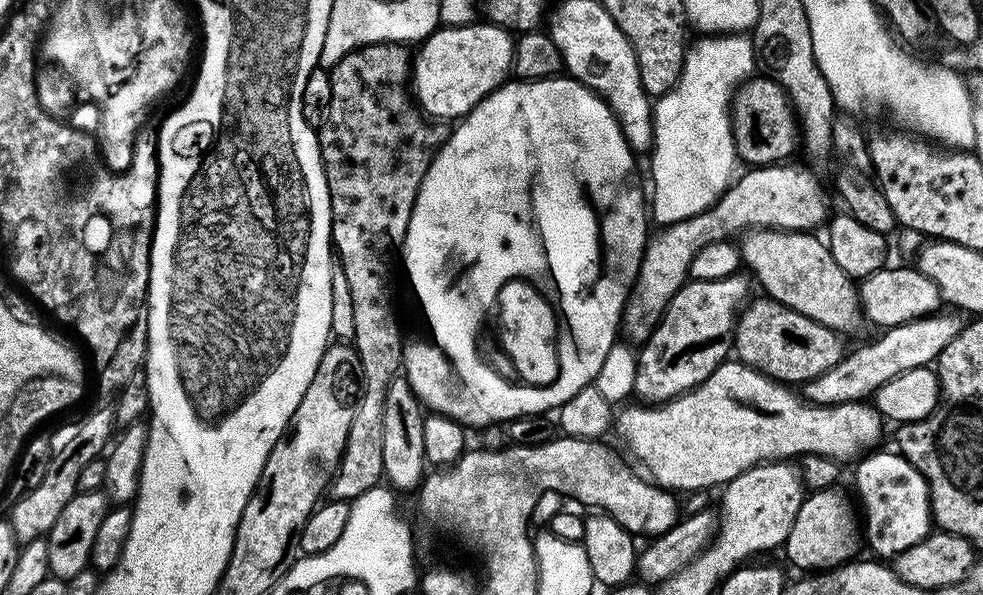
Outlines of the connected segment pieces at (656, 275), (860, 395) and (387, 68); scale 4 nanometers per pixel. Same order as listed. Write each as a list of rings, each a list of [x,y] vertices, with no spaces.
[[[779,163],[749,167],[748,173],[729,184],[712,207],[694,218],[665,225],[649,239],[622,317],[623,333],[631,343],[642,344],[656,328],[670,298],[689,279],[688,266],[702,246],[732,238],[735,232],[744,234],[749,229],[811,233],[829,219],[828,204],[815,176],[804,168],[784,167],[788,166]]]
[[[940,315],[921,316],[918,320],[881,331],[881,336],[873,344],[864,344],[853,352],[851,349],[838,366],[834,366],[816,380],[809,380],[803,385],[803,395],[817,406],[864,402],[896,376],[931,365],[961,329],[954,317]]]
[[[367,44],[361,48],[355,48],[347,52],[342,59],[330,70],[332,77],[332,93],[330,94],[330,114],[326,122],[319,128],[320,137],[320,161],[324,164],[326,182],[330,190],[330,206],[332,207],[332,246],[338,257],[338,267],[346,274],[346,286],[350,286],[350,299],[354,302],[354,338],[351,343],[356,350],[359,371],[362,373],[362,391],[356,401],[354,419],[350,421],[350,434],[346,438],[344,453],[340,459],[340,467],[336,475],[330,481],[330,496],[333,500],[356,500],[366,490],[377,487],[381,483],[384,467],[382,466],[382,414],[386,402],[386,390],[390,382],[401,371],[404,362],[404,345],[406,343],[405,333],[400,333],[400,316],[396,313],[396,300],[392,297],[392,271],[397,271],[398,257],[401,255],[406,238],[406,230],[410,226],[410,214],[414,210],[414,202],[418,198],[418,190],[422,186],[422,178],[426,178],[426,170],[430,170],[432,160],[436,157],[440,147],[450,135],[447,123],[433,122],[420,111],[415,99],[410,95],[410,73],[412,71],[412,60],[409,49],[403,44]]]

